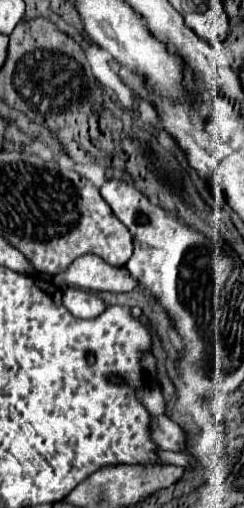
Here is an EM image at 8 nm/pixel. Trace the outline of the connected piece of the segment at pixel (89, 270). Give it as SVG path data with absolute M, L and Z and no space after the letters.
M96 255L78 257L66 273L54 275L52 283L58 287L76 285L90 291L132 291L138 283L134 283L130 271L126 267L112 267Z

